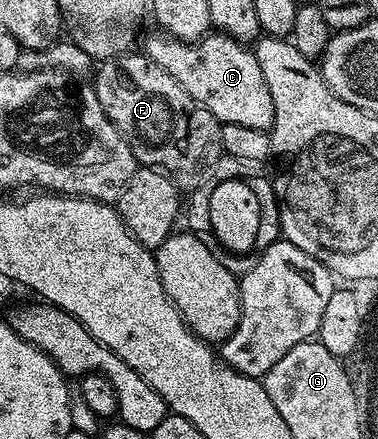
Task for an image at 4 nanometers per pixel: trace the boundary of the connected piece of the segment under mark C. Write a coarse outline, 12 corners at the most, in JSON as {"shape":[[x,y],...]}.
{"shape":[[155,32],[145,53],[220,124],[270,131],[254,49]]}

